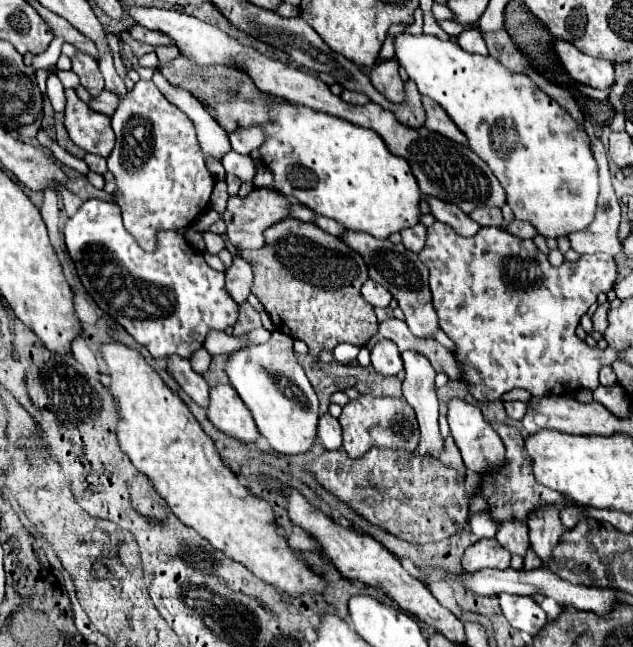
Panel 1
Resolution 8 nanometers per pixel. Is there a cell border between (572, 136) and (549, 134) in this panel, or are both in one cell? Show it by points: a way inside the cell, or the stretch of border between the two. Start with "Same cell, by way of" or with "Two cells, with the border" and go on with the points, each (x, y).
Same cell, by way of (560, 146)

